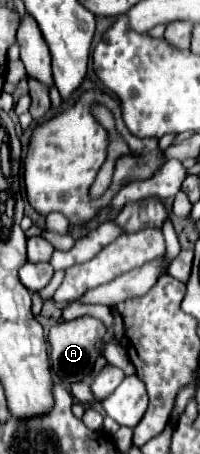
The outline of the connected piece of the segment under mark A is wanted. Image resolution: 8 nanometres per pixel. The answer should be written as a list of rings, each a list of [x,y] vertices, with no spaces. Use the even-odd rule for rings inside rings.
[[[81,316],[71,322],[59,322],[49,330],[49,346],[51,346],[51,368],[55,376],[63,384],[73,384],[85,380],[91,370],[95,360],[99,358],[101,344],[105,336],[105,324],[93,316]]]

